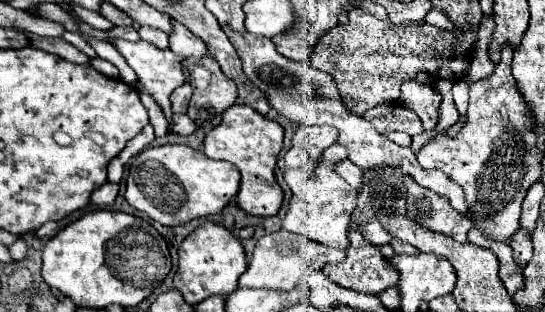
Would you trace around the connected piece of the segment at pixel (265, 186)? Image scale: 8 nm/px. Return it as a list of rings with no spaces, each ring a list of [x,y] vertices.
[[[232,105],[222,115],[222,123],[216,129],[212,129],[204,139],[204,153],[210,159],[222,159],[238,167],[242,175],[242,183],[236,201],[238,207],[250,215],[258,215],[258,217],[276,215],[282,205],[284,193],[274,177],[276,159],[278,153],[282,151],[282,137],[284,137],[284,129],[280,127],[280,123],[266,119],[264,115],[256,113],[252,107]]]

